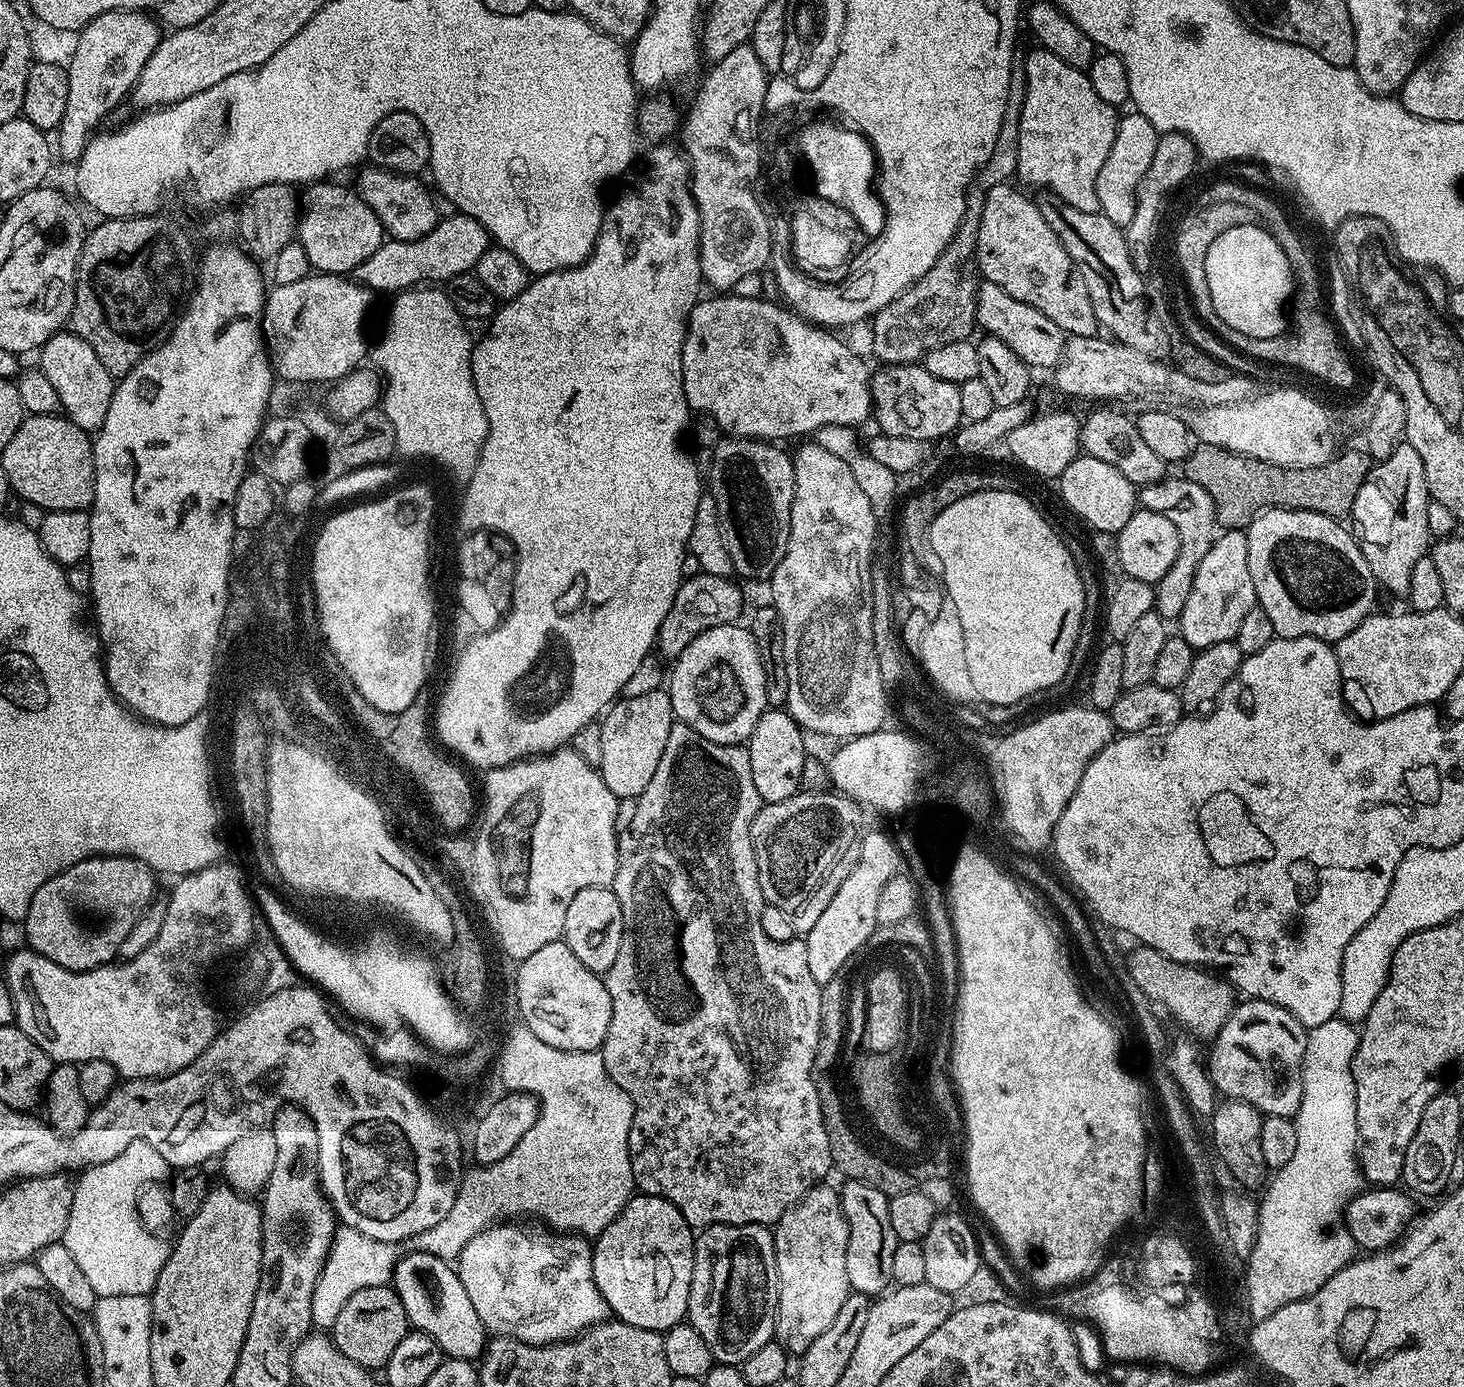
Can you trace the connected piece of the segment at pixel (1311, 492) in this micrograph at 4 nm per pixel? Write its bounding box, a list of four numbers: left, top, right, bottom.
[1182,444,1370,530]

